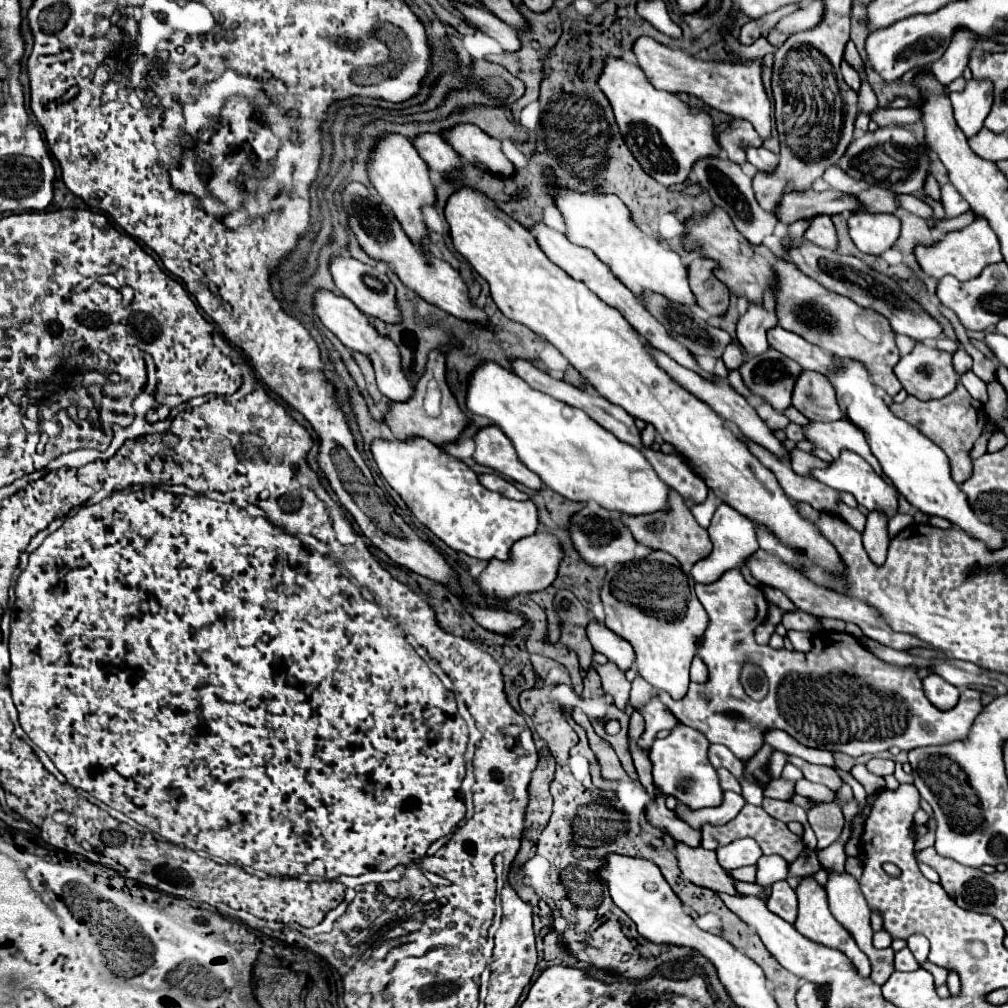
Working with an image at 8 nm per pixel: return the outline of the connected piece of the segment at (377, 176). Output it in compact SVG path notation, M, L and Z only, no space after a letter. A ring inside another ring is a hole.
M402 135L382 137L372 153L368 173L370 173L370 181L372 181L374 189L378 191L382 201L392 209L392 213L400 221L404 233L410 235L410 241L420 247L422 241L428 237L422 209L426 205L436 203L436 193L434 193L434 185L428 175L428 165L418 155L416 147Z

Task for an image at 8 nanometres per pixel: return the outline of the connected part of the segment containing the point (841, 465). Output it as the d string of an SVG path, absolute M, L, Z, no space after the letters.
M842 451L840 459L836 459L828 469L814 469L812 473L820 483L824 483L824 485L828 485L828 487L832 487L836 491L852 493L856 497L856 501L860 505L864 505L868 511L880 511L886 517L890 517L890 515L894 515L898 511L898 491L892 485L884 483L874 473L874 469L868 463L864 463L864 459L860 455L854 455L852 451Z

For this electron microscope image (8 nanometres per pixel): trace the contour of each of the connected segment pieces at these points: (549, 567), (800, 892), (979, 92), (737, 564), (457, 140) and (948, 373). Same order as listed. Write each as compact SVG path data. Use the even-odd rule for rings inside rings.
M534 533L532 537L520 539L510 553L510 561L496 561L492 559L488 567L480 575L480 587L486 595L496 595L496 597L514 597L520 593L528 591L542 591L546 589L558 573L560 559L564 557L560 549L560 539L548 533Z
M804 877L798 887L796 887L796 895L798 895L798 915L796 915L796 923L794 927L808 939L820 943L820 945L826 945L826 947L832 947L832 949L838 949L842 951L858 969L858 973L862 977L868 977L870 975L870 963L868 963L868 957L858 949L856 941L850 937L850 933L832 917L830 909L828 909L828 901L826 901L826 891L820 883L816 883L814 877Z
M988 79L966 81L964 91L950 93L952 109L956 111L956 123L966 137L976 135L992 107L992 83Z
M722 503L714 517L712 517L712 525L708 527L708 533L710 533L710 541L714 543L714 549L712 553L698 561L694 567L692 567L692 577L696 583L714 583L720 575L724 575L726 571L730 569L740 569L756 551L758 551L758 541L756 541L756 529L754 529L754 523L744 517L744 515L738 515L738 511L734 511L730 505Z
M458 125L444 135L446 143L450 143L466 163L492 171L492 175L512 175L512 171L516 171L512 161L502 153L500 141L492 139L476 125Z
M918 343L914 351L922 351L922 355L932 357L900 357L894 367L894 373L908 394L920 400L940 399L956 389L958 373L952 367L952 355L940 351L936 347L928 347ZM912 361L912 367L910 367ZM920 361L920 363L914 363ZM930 361L930 365L928 365Z

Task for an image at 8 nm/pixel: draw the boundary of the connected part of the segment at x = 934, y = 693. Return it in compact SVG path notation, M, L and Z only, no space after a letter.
M928 675L924 681L924 693L928 697L928 701L938 707L940 711L948 711L952 709L956 703L958 703L958 697L960 697L960 691L950 685L948 681L944 681L942 677L938 675Z

